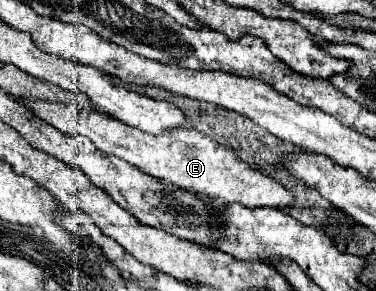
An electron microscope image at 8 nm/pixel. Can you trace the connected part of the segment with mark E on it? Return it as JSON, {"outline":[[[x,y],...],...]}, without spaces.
{"outline":[[[23,100],[23,102],[25,106],[33,108],[33,112],[41,120],[49,122],[57,130],[65,134],[87,136],[103,154],[117,156],[137,166],[141,172],[171,182],[179,188],[221,200],[225,204],[239,202],[245,204],[247,208],[259,208],[259,206],[289,208],[289,204],[293,202],[293,194],[283,184],[279,184],[271,176],[265,176],[261,170],[249,168],[249,164],[245,164],[231,148],[217,144],[213,138],[197,130],[173,130],[165,136],[153,136],[113,120],[113,116],[105,112],[83,110],[77,104],[57,104],[43,100]]]}

